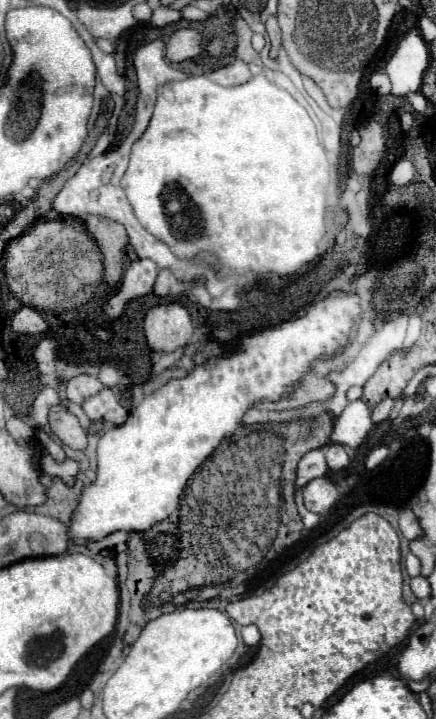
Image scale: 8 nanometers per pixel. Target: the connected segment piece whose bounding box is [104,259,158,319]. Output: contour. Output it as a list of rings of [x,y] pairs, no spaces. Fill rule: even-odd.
[[[150,259],[132,261],[132,263],[128,265],[128,269],[124,271],[124,279],[122,279],[120,289],[118,289],[118,291],[106,301],[106,305],[104,305],[106,315],[108,315],[110,319],[116,319],[118,315],[122,315],[124,305],[126,305],[130,299],[148,295],[148,293],[152,291],[156,277],[158,277],[158,267],[156,267],[156,263],[152,263]]]

